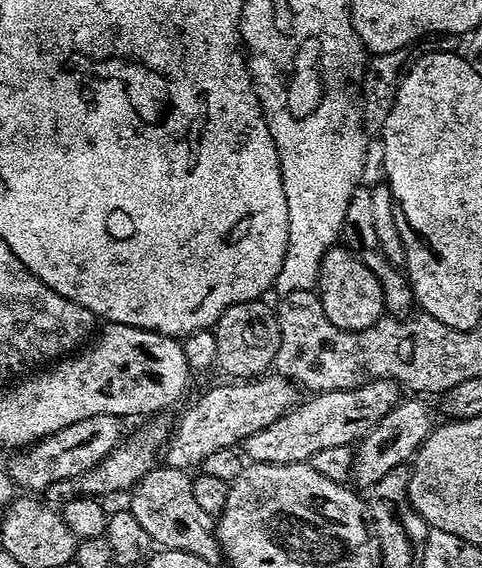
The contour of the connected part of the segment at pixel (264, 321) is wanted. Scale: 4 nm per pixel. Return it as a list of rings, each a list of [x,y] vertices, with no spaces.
[[[256,299],[253,301],[242,301],[233,307],[229,307],[218,319],[215,320],[213,332],[217,339],[217,355],[215,365],[223,368],[231,379],[254,379],[264,376],[274,366],[277,347],[281,339],[279,330],[279,315],[274,308],[266,305],[266,300]]]

